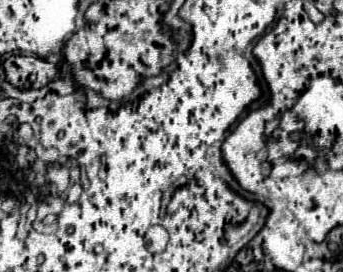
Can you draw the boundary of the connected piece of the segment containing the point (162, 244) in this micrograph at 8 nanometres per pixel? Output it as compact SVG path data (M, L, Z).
M152 226L144 235L144 242L147 250L152 253L160 253L165 250L169 237L152 237Z

